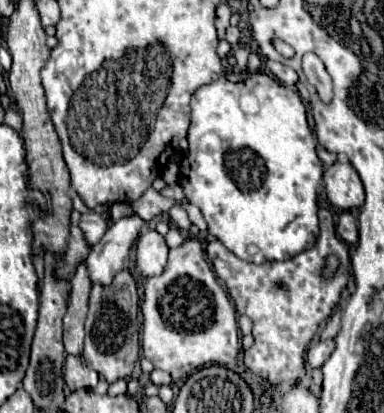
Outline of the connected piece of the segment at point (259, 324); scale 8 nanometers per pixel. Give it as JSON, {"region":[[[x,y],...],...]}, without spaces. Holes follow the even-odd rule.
{"region":[[[320,209],[318,219],[320,237],[316,245],[288,261],[268,261],[254,265],[238,259],[220,241],[210,241],[206,247],[206,255],[212,261],[216,275],[228,287],[228,293],[236,303],[236,311],[240,315],[248,315],[254,321],[254,345],[244,351],[244,365],[274,389],[282,383],[288,383],[288,387],[302,383],[306,373],[306,347],[316,335],[320,323],[330,317],[334,303],[340,301],[340,293],[348,281],[348,245],[338,239],[334,219],[328,209]],[[328,255],[336,255],[340,263],[334,277],[322,275]]]}

